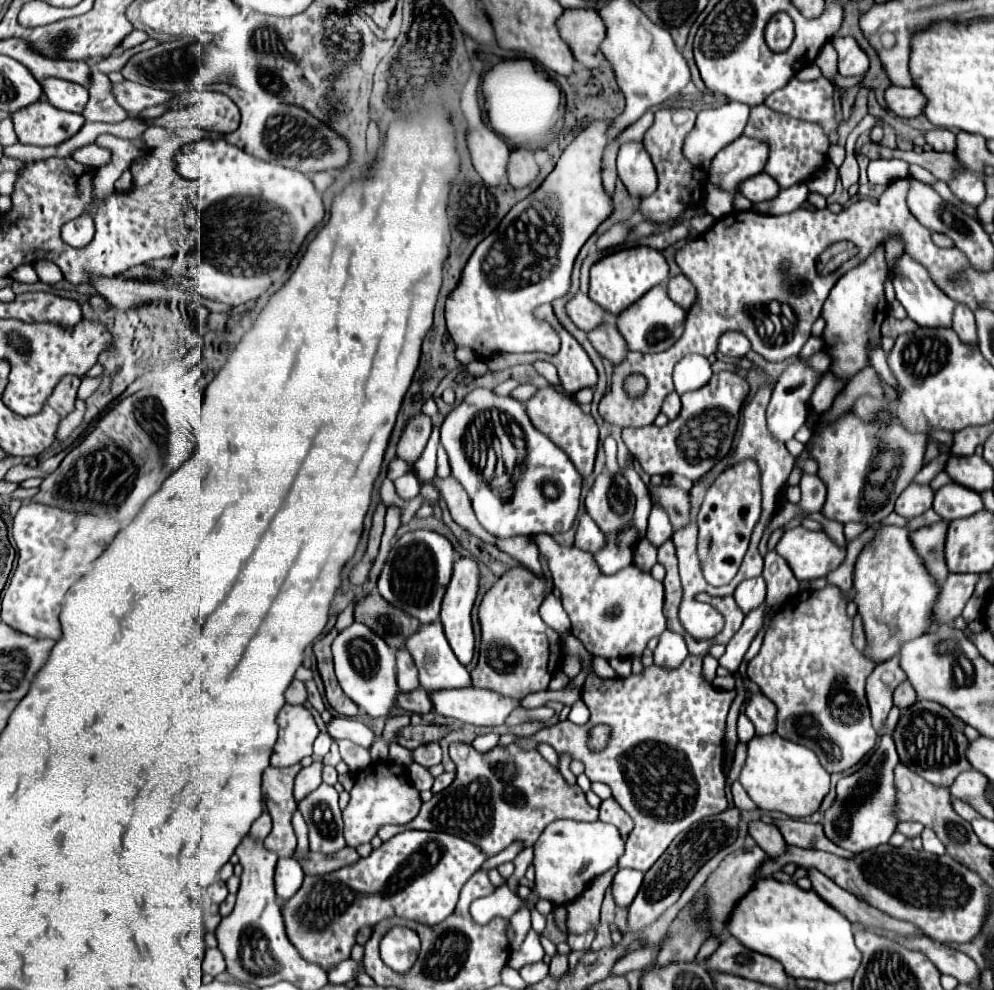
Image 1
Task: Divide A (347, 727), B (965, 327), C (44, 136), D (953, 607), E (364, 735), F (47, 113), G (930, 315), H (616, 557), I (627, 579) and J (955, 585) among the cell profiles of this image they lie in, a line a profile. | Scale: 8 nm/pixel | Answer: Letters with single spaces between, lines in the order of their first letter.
A E
B
C F
D J
G
H
I

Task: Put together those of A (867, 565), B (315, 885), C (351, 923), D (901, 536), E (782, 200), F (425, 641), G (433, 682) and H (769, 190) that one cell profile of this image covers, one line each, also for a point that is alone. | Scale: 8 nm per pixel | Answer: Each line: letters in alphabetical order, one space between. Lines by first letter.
A D
B C
E
F G
H

